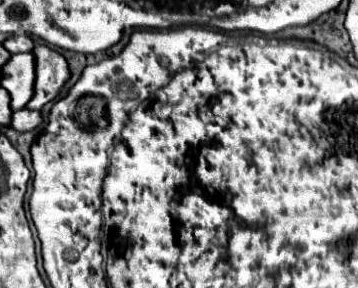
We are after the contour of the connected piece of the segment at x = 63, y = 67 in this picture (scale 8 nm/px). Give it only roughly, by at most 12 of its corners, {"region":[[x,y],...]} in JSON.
{"region":[[38,44],[36,92],[28,108],[54,102],[70,80],[62,54]]}

